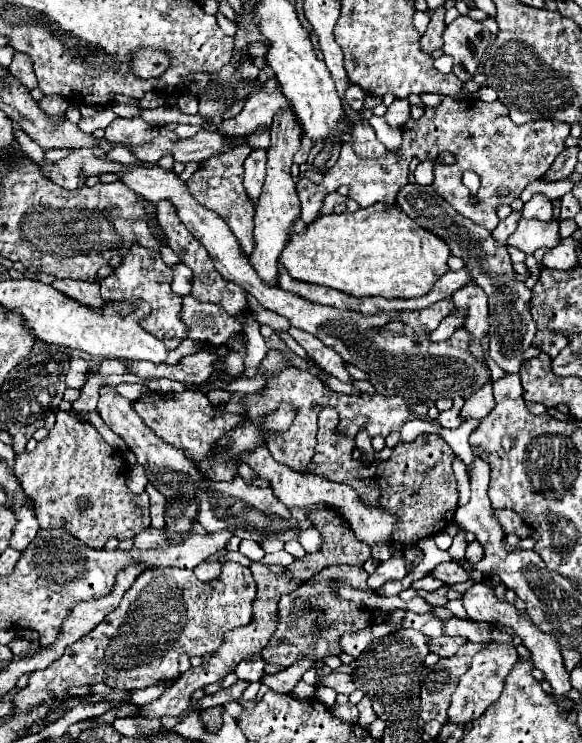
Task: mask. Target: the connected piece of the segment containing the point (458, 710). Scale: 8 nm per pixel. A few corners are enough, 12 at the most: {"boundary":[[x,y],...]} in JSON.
{"boundary":[[489,643],[461,675],[447,721],[477,719],[517,663],[513,645]]}

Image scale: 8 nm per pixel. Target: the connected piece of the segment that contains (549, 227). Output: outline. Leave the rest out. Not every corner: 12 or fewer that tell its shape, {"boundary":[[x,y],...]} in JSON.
{"boundary":[[559,213],[551,221],[521,219],[507,239],[523,253],[561,243]]}

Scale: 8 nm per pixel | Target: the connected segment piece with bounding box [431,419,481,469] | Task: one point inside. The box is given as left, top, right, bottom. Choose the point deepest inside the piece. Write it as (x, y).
(458, 438)

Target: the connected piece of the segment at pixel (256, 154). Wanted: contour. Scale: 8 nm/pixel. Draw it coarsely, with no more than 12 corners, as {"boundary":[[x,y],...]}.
{"boundary":[[265,149],[245,159],[245,189],[257,203],[265,179]]}

